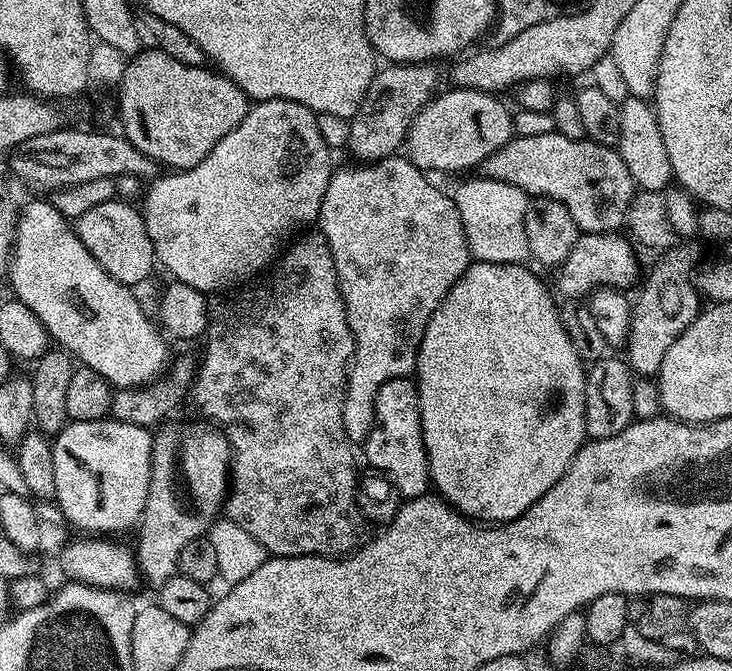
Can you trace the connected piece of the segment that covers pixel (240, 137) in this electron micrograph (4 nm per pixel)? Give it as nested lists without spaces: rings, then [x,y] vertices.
[[[262,100],[253,103],[249,107],[246,118],[242,118],[242,122],[234,130],[230,130],[230,134],[226,134],[226,138],[222,138],[222,142],[218,142],[218,146],[214,146],[214,150],[210,150],[210,154],[206,154],[206,158],[202,158],[202,162],[198,162],[192,168],[177,171],[175,174],[164,174],[168,176],[157,175],[149,183],[153,184],[149,186],[148,193],[144,196],[142,215],[146,226],[146,234],[150,234],[150,242],[156,251],[159,267],[161,269],[164,267],[169,272],[169,277],[172,280],[182,282],[186,286],[194,286],[194,290],[205,294],[220,292],[223,288],[233,287],[232,289],[235,289],[237,286],[259,277],[277,259],[282,245],[289,239],[287,236],[291,232],[297,231],[296,233],[299,233],[301,231],[299,228],[303,224],[308,224],[311,220],[313,223],[320,215],[322,198],[330,186],[334,163],[332,164],[332,152],[328,149],[327,142],[324,141],[324,132],[320,129],[319,122],[321,123],[317,113],[310,111],[309,108],[302,106],[298,102]]]

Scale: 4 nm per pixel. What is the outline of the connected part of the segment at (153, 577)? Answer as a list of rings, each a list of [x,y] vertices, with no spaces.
[[[172,424],[169,428],[161,427],[159,431],[152,437],[152,465],[150,466],[150,490],[146,494],[146,506],[144,512],[140,515],[138,521],[138,529],[140,528],[140,537],[136,540],[134,545],[134,553],[136,559],[139,561],[139,575],[142,577],[143,583],[152,584],[152,588],[159,590],[162,582],[166,582],[166,578],[177,575],[180,571],[180,551],[182,546],[186,546],[186,542],[194,542],[201,539],[212,527],[218,517],[221,515],[225,499],[230,491],[230,461],[232,459],[232,449],[228,447],[228,439],[225,438],[224,433],[219,430],[211,430],[207,432],[203,428],[205,425],[200,424]]]

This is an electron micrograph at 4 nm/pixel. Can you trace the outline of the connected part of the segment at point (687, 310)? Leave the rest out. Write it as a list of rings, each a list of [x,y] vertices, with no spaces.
[[[677,246],[661,256],[664,257],[653,266],[640,297],[635,297],[632,306],[626,363],[640,378],[652,378],[659,373],[662,358],[666,358],[666,350],[670,350],[674,338],[678,338],[678,334],[682,334],[682,330],[686,330],[686,326],[690,326],[702,311],[702,297],[694,283],[695,254],[688,246]]]

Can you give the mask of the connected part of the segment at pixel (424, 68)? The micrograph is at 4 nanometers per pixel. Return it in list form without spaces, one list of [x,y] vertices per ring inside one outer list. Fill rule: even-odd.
[[[389,63],[384,67],[377,71],[358,110],[347,125],[348,148],[356,155],[353,157],[360,162],[375,162],[387,156],[397,155],[408,139],[408,131],[414,118],[438,92],[436,83],[439,82],[440,76],[436,73],[435,63]]]

